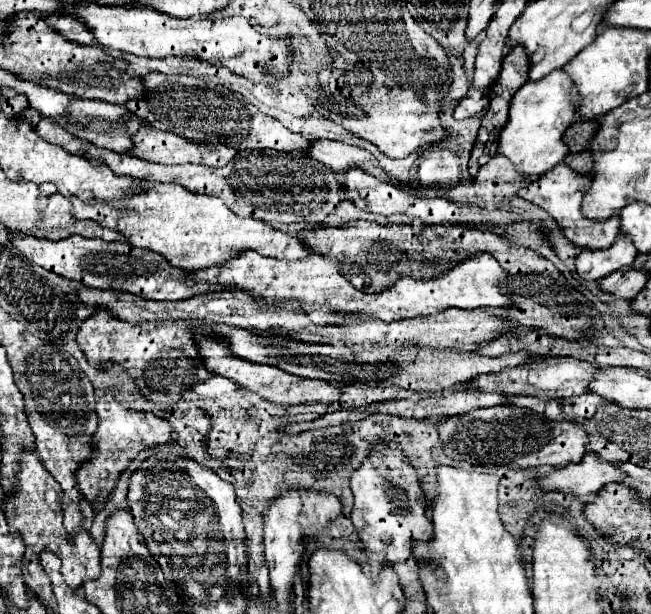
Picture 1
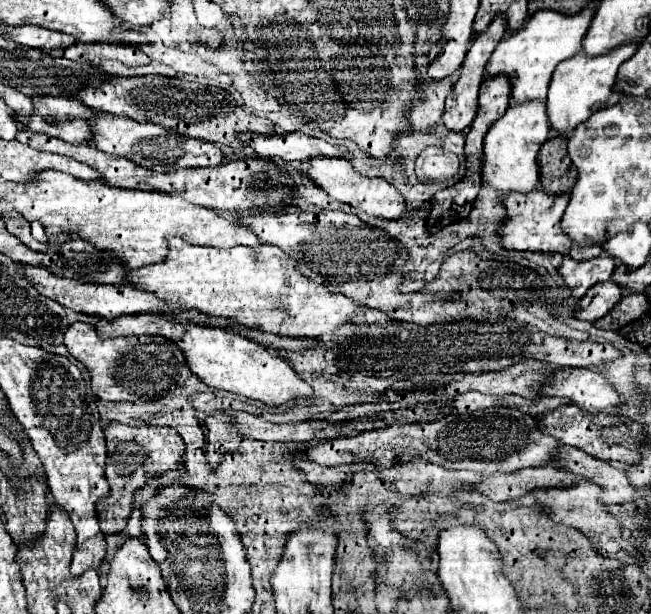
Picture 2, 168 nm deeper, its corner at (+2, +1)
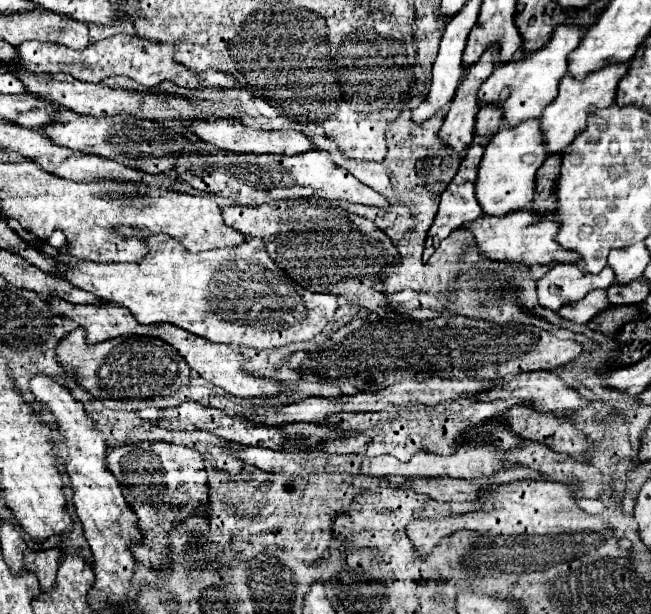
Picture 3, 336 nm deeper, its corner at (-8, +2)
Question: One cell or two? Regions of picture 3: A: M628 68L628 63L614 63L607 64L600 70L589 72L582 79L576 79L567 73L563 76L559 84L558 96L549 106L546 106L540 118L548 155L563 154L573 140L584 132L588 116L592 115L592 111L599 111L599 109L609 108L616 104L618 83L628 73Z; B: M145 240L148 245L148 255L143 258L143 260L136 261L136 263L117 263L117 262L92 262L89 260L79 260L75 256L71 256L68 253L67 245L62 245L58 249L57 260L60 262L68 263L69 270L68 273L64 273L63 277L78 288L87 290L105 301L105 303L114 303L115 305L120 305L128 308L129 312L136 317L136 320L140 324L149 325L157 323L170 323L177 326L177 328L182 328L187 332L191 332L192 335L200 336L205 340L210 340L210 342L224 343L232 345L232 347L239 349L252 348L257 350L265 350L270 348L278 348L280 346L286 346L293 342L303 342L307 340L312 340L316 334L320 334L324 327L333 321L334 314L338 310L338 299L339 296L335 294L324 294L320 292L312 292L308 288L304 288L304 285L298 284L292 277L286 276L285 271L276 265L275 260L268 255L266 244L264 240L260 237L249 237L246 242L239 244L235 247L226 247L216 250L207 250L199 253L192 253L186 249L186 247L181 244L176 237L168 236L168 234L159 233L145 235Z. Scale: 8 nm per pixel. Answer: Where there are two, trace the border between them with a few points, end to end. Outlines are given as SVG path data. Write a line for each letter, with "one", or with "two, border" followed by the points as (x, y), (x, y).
A: one
B: one

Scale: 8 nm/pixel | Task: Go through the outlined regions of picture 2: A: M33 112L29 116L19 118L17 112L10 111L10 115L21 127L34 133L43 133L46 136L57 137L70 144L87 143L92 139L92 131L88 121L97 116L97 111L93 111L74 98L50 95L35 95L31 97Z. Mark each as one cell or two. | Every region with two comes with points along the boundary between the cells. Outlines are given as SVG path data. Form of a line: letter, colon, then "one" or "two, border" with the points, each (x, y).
A: one

